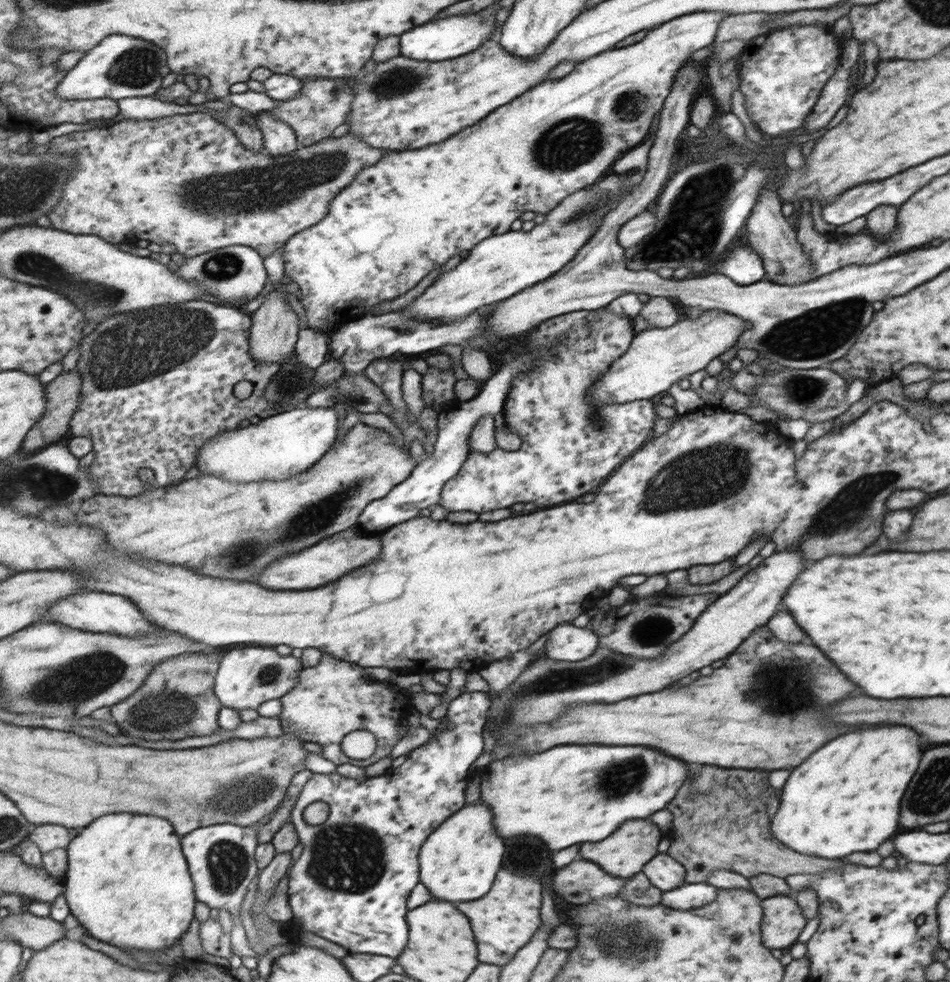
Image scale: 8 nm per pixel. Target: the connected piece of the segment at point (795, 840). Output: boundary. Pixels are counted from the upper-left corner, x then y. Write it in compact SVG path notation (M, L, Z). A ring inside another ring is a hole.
M884 726L850 732L818 748L782 788L780 808L770 822L774 838L790 849L826 858L876 850L898 832L900 800L922 756L918 738L906 726Z

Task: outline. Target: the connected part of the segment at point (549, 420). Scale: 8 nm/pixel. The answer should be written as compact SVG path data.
M604 307L599 310L570 312L542 322L524 344L524 352L540 352L542 356L534 358L534 367L528 371L530 374L523 373L514 379L511 392L502 408L505 424L522 437L522 448L514 453L496 450L481 456L471 451L460 474L445 484L439 505L448 512L468 510L476 514L508 508L518 502L554 506L578 498L600 486L624 460L631 457L648 440L648 434L652 432L656 422L655 405L649 400L624 404L592 404L588 394L598 379L606 375L610 365L629 350L635 338L634 319L614 315Z

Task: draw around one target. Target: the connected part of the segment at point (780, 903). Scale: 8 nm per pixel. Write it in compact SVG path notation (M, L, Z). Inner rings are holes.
M778 895L761 899L761 905L763 910L762 944L772 950L774 948L782 950L787 946L793 946L808 922L796 898Z

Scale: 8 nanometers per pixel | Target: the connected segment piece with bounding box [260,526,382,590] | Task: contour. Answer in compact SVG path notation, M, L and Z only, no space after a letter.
M354 526L349 528L348 531L341 532L324 540L322 544L308 548L300 554L282 558L278 564L270 566L260 584L266 588L274 588L274 590L314 590L320 586L328 586L340 578L344 578L346 574L354 572L356 568L367 566L381 556L382 544L380 534L372 534L362 526Z

